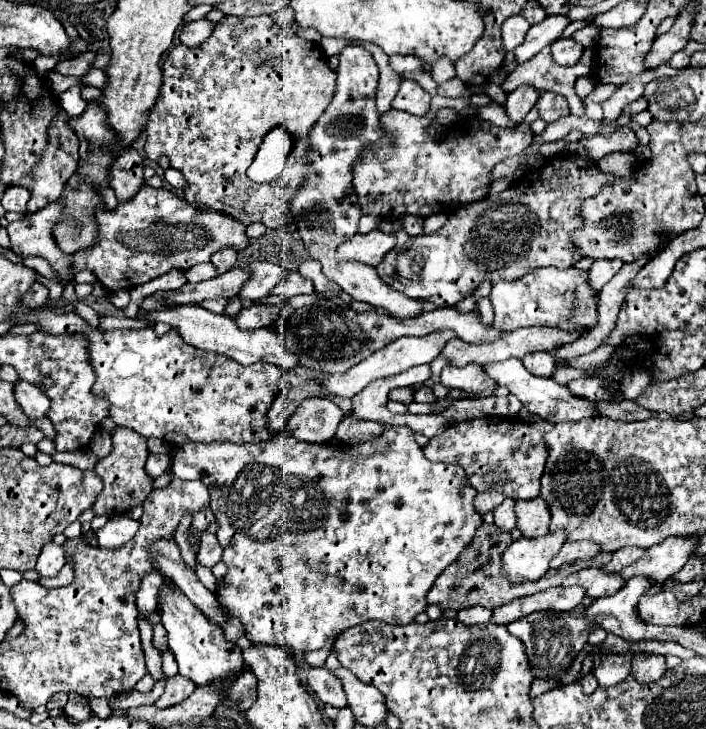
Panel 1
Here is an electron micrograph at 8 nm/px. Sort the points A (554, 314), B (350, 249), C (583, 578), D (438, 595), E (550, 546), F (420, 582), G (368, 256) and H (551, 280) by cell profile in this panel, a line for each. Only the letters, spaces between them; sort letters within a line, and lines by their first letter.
A H
B G
C
D
E
F

